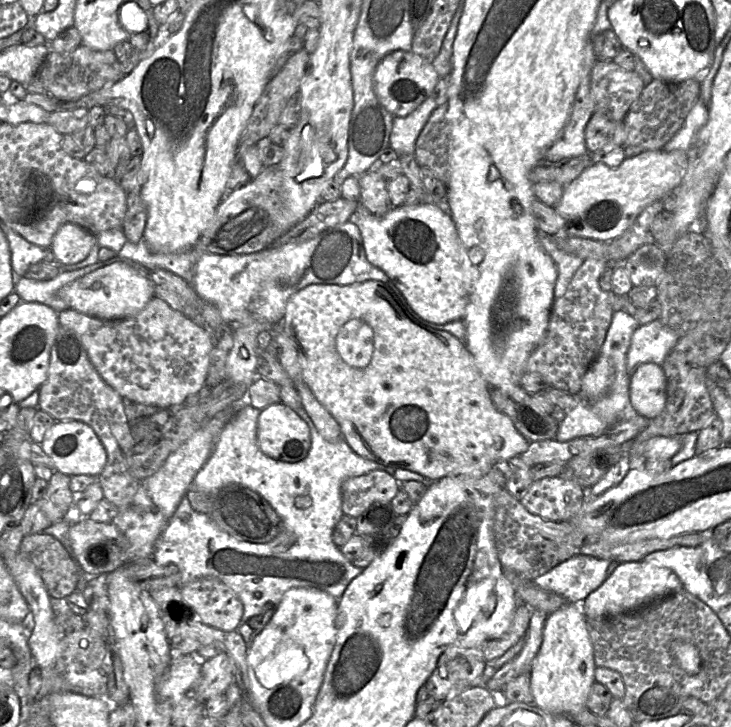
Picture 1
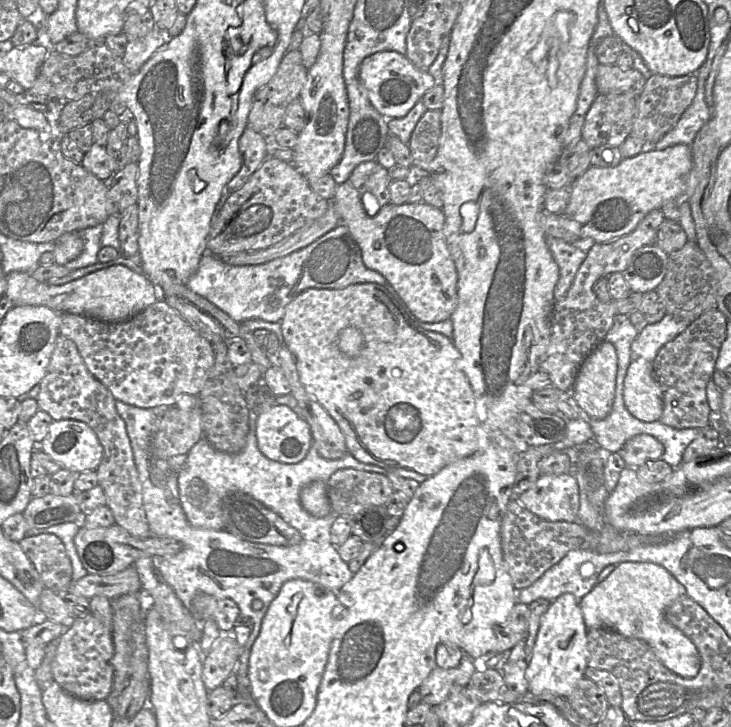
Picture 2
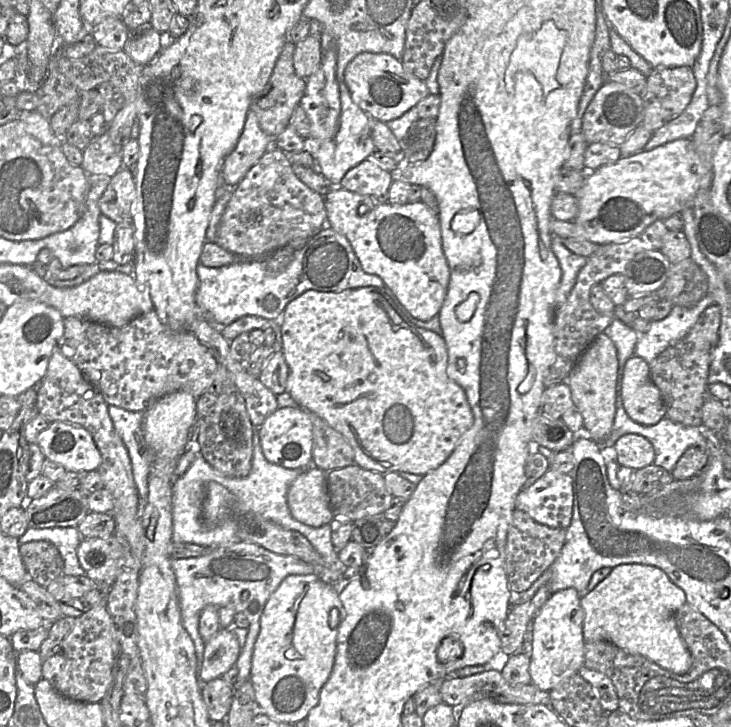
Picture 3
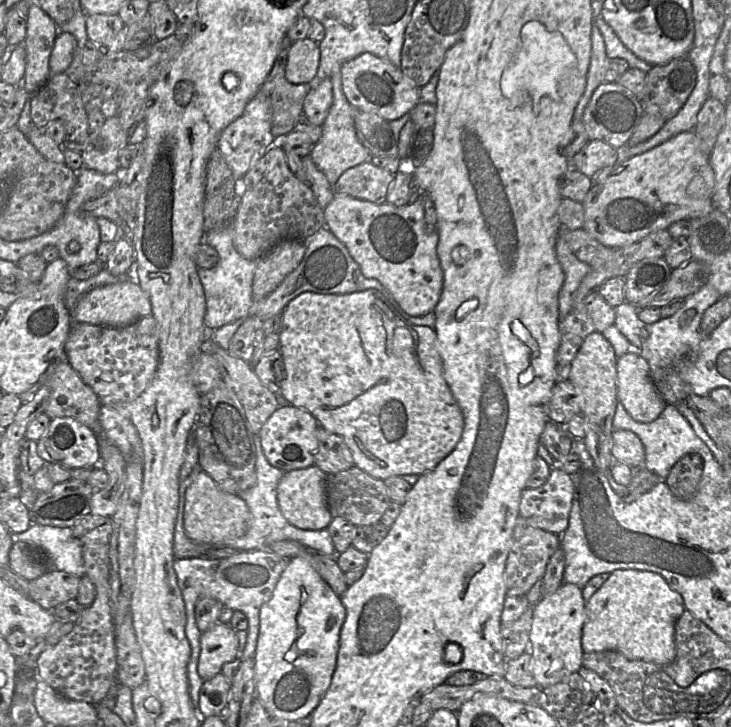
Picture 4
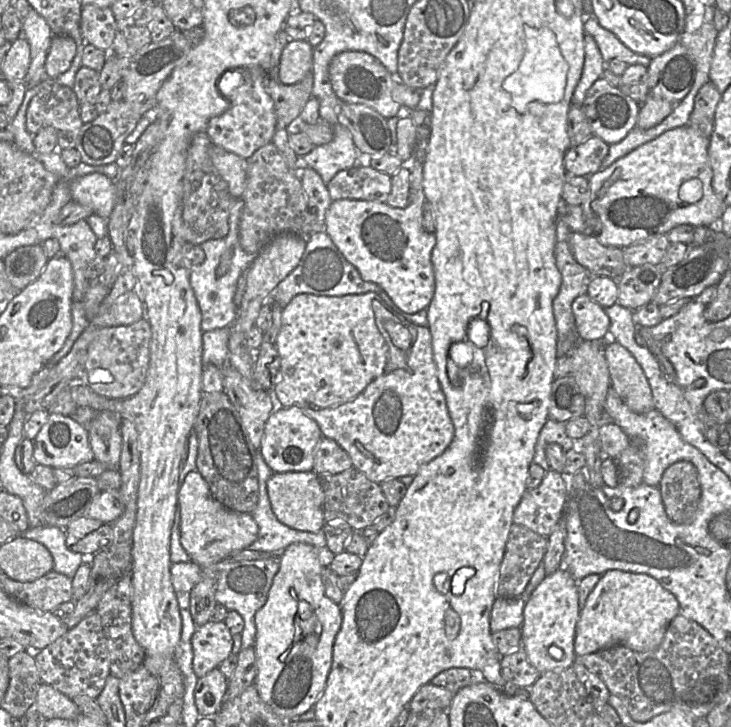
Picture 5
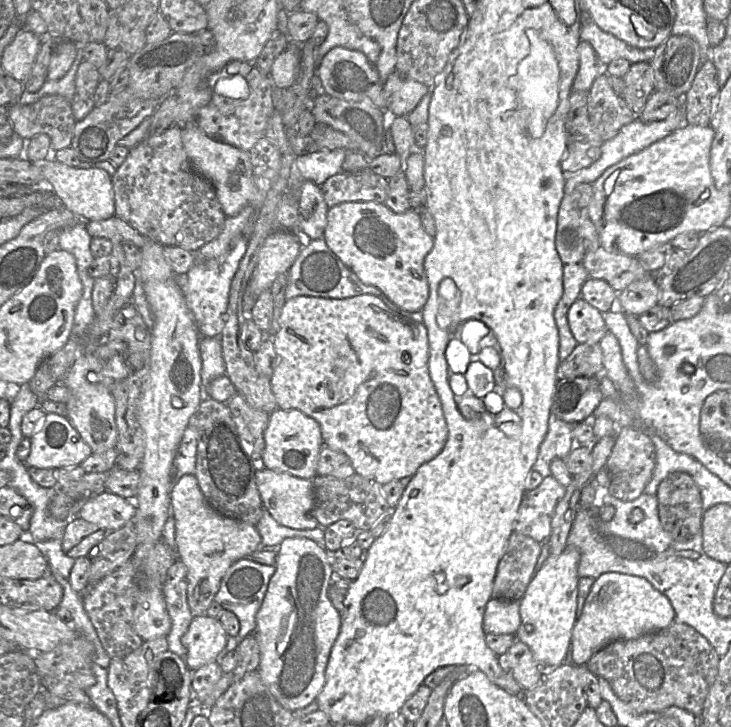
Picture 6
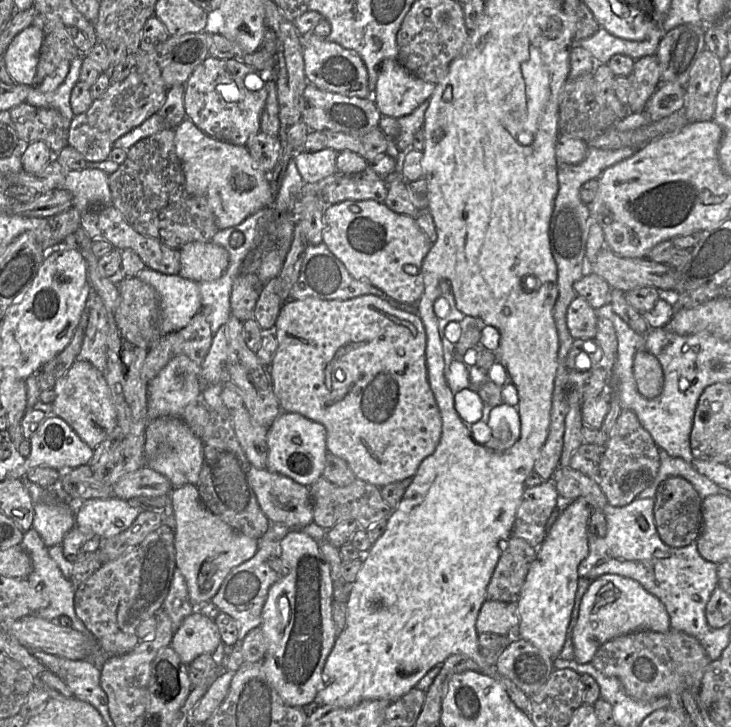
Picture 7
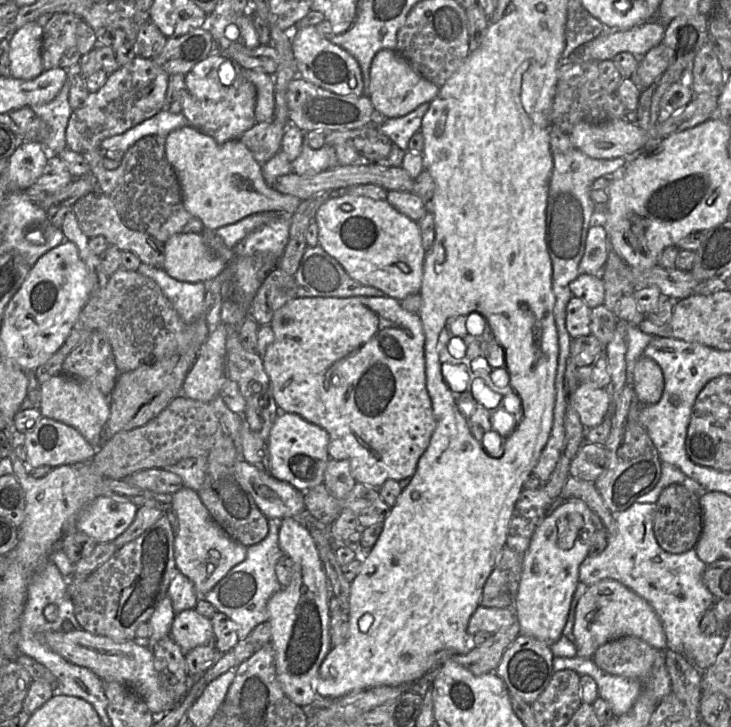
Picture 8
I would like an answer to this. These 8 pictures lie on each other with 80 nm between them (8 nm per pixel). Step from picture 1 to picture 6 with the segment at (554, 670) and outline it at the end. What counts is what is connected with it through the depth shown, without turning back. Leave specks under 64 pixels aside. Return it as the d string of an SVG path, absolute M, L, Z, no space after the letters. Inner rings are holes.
M569 544L561 554L550 555L533 575L519 601L521 623L515 638L529 647L546 670L563 665L571 647L572 631L577 621L579 560L580 551Z

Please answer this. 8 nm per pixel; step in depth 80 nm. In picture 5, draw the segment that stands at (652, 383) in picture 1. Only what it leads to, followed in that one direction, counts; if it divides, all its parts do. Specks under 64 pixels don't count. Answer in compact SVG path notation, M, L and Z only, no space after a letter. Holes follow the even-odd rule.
M615 340L605 344L611 387L622 401L635 413L654 409L653 396L648 380L633 355Z

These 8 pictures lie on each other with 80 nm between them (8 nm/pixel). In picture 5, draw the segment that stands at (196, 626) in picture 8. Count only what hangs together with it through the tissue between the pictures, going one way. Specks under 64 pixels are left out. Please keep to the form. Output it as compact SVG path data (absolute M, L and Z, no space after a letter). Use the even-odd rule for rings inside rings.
M211 619L197 626L191 639L192 667L198 678L219 667L232 653L232 634L224 621Z

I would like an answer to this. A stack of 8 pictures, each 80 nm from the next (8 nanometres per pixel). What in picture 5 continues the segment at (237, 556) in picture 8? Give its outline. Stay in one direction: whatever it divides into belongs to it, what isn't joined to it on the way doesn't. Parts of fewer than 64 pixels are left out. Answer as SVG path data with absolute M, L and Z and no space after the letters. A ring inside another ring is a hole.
M197 471L189 472L178 490L180 507L180 541L190 557L201 569L201 581L190 593L190 612L196 626L201 626L213 618L216 583L220 563L233 551L248 548L258 536L258 526L252 515L231 511L218 502L209 490L208 484Z

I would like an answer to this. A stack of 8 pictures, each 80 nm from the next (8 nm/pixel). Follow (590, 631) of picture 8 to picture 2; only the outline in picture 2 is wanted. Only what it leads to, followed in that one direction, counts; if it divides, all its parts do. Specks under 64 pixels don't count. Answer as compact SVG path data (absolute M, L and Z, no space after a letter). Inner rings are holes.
M622 562L594 588L580 599L586 627L609 628L620 634L645 641L662 663L675 674L694 678L701 667L701 658L694 643L666 619L666 609L677 599L686 596L686 588L663 566L652 562Z

